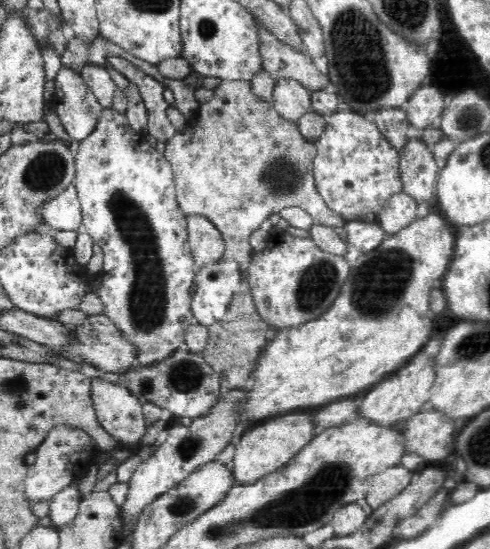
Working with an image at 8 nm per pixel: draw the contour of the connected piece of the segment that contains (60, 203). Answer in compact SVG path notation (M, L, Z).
M73 184L64 189L56 198L40 206L44 222L54 230L79 230L82 222L81 204Z

